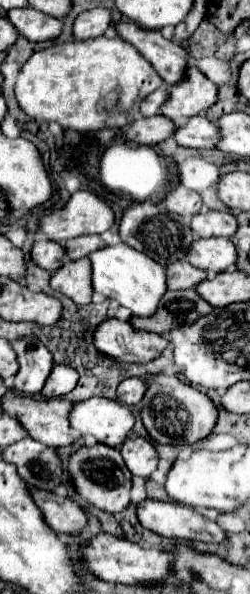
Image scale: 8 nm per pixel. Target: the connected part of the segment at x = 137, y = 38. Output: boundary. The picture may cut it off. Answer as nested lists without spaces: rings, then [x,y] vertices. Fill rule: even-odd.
[[[115,23],[115,31],[123,41],[137,47],[137,51],[153,65],[153,69],[167,85],[175,85],[181,81],[187,67],[187,51],[183,47],[163,39],[159,31],[147,31],[135,23]]]

